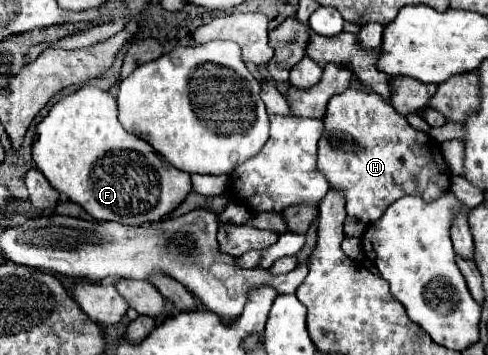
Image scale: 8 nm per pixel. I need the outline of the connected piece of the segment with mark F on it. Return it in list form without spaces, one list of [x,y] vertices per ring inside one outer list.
[[[85,85],[79,91],[61,97],[51,107],[47,117],[35,129],[31,155],[35,167],[45,175],[49,185],[81,205],[97,221],[117,221],[127,225],[161,221],[161,217],[167,217],[191,193],[189,173],[167,165],[147,141],[127,133],[117,119],[115,97],[93,85]]]

